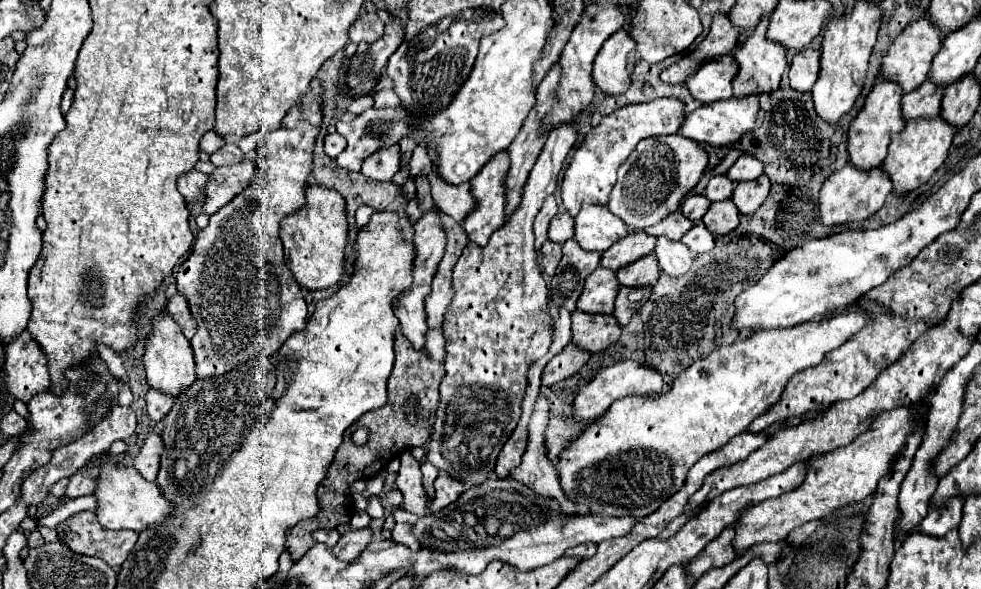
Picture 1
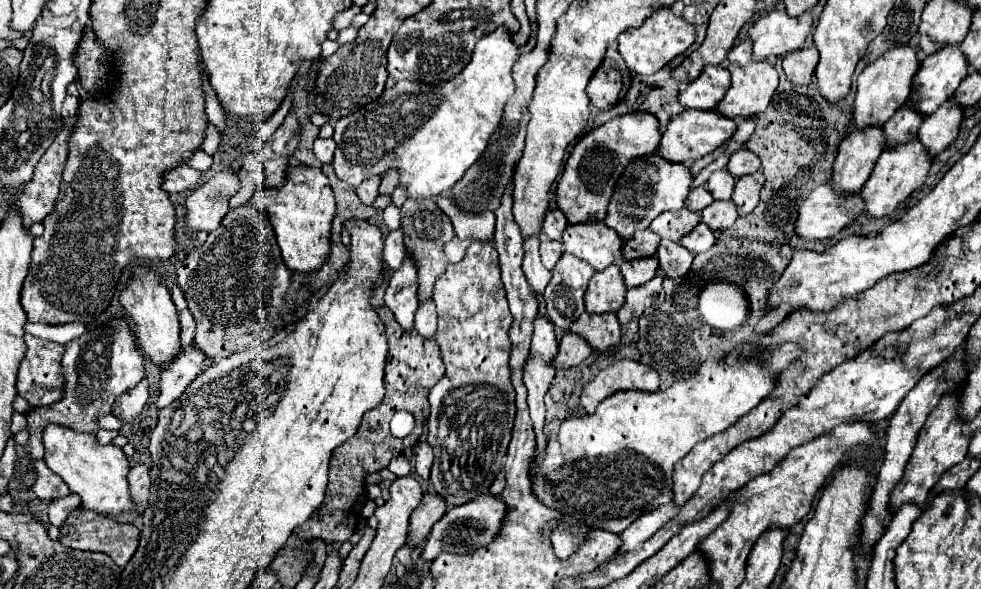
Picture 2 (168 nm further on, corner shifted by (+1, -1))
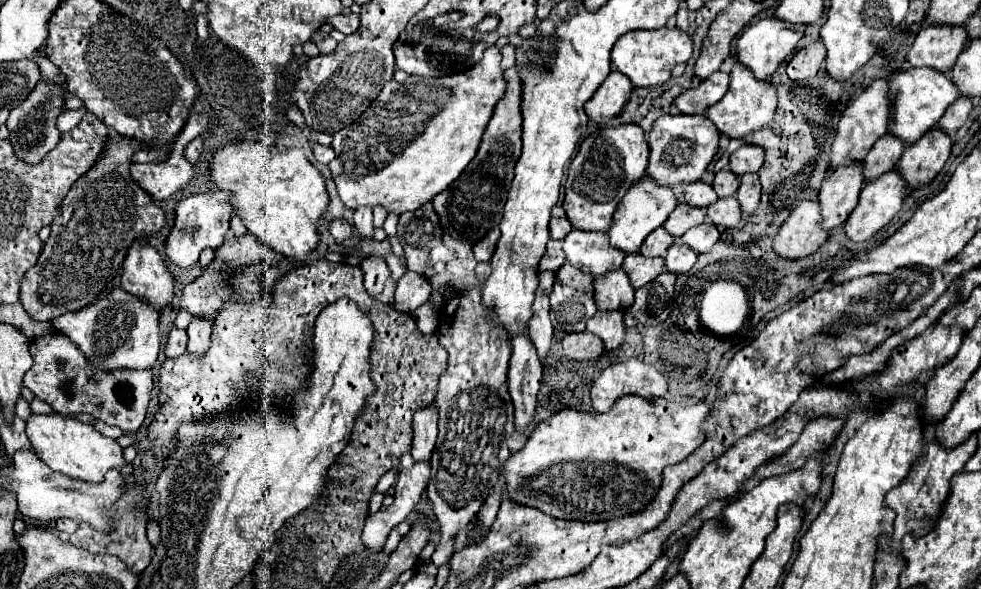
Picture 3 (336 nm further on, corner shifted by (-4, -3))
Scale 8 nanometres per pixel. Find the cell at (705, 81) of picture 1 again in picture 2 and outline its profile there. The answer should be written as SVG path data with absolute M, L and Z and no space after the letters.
M706 66L694 82L680 92L678 100L684 108L714 110L730 86L730 72L726 66Z

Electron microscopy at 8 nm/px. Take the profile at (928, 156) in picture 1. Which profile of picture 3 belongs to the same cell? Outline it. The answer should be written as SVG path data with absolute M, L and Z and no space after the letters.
M895 170L863 186L855 210L845 222L845 234L853 242L865 242L877 234L901 210L909 194L905 180Z

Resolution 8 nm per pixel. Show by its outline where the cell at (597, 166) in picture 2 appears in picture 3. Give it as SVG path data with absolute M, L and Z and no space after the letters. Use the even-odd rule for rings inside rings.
M621 124L589 134L581 142L577 156L571 160L565 182L563 208L573 228L607 232L611 226L613 212L625 196L627 188L643 178L647 160L649 146L645 140L645 132L635 124ZM611 148L615 148L617 152L611 152Z

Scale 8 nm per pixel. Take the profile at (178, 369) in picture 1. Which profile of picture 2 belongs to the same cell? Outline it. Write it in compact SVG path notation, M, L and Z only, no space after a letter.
M134 268L134 278L128 282L126 290L120 294L120 304L128 312L132 324L134 324L134 334L138 338L138 344L148 360L158 366L166 366L180 354L182 344L180 344L180 322L176 314L176 306L170 298L168 288L162 284L160 276L156 272L144 270L144 268Z

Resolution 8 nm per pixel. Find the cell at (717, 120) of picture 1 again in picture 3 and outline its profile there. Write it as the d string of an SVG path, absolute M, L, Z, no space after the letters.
M665 114L657 118L657 124L653 124L653 130L649 132L649 178L657 180L657 184L665 188L675 188L685 182L697 182L717 154L719 138L719 130L705 116Z

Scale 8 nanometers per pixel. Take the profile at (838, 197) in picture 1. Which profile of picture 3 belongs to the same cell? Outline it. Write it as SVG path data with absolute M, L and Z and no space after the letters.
M805 200L781 224L773 240L773 252L783 260L801 260L817 252L827 236L821 228L819 204Z

